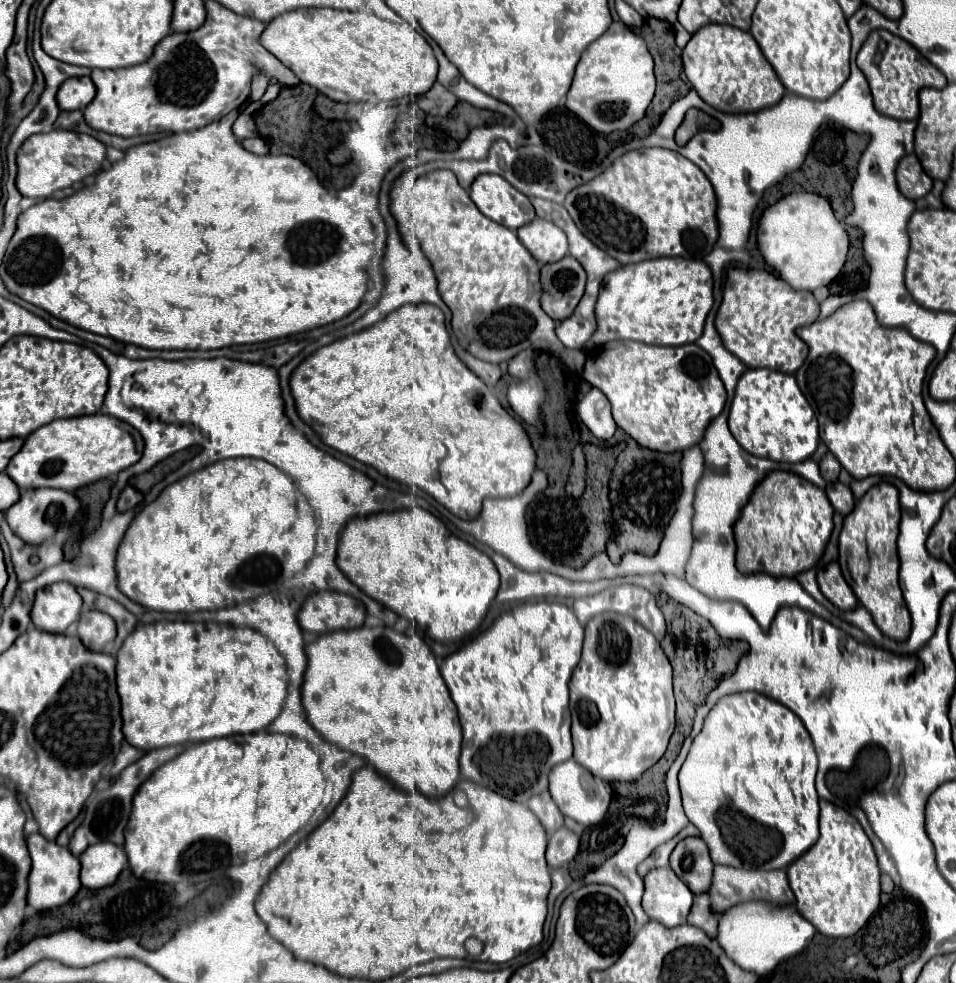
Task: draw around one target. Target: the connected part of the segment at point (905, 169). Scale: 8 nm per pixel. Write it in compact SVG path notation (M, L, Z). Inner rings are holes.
M907 154L901 158L897 166L897 186L905 198L917 200L931 190L931 178L923 172L915 154Z

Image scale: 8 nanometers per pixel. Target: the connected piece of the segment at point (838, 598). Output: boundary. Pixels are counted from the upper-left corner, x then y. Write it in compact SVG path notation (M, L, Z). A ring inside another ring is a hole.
M829 562L825 568L817 572L817 582L823 596L841 610L853 610L857 606L857 598L849 584L845 582L841 568L837 562Z

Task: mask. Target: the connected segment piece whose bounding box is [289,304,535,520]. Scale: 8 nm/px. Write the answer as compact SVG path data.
M407 304L395 312L391 312L387 318L383 318L381 322L369 326L367 330L361 330L357 334L349 334L341 340L335 340L319 350L315 350L311 356L307 356L291 374L289 380L291 386L291 394L295 400L295 408L299 418L309 424L317 436L321 438L323 444L367 464L373 466L375 470L379 470L383 476L397 480L401 484L407 486L419 486L423 492L427 492L429 496L433 496L439 504L443 504L451 514L471 520L477 516L477 512L481 510L481 502L483 498L505 498L505 496L517 496L531 480L531 474L535 470L535 452L531 448L531 442L521 426L521 422L517 422L515 418L511 418L501 404L497 402L495 394L491 392L491 388L487 388L455 354L451 340L449 340L449 332L445 328L445 316L443 312L433 306L433 304Z

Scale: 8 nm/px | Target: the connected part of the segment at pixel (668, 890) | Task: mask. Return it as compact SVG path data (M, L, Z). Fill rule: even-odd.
M671 868L649 870L643 882L643 910L651 920L659 920L659 924L669 928L685 924L693 894L675 872Z

